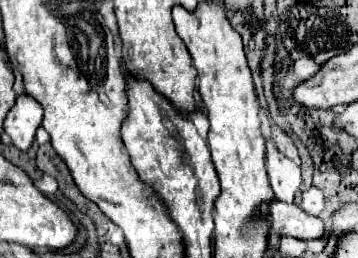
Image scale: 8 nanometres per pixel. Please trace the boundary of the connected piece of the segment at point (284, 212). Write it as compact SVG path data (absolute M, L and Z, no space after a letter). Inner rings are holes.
M272 201L272 203L262 205L262 211L266 211L272 231L278 231L280 235L290 235L304 241L324 237L326 229L324 229L322 219L308 215L298 205Z

